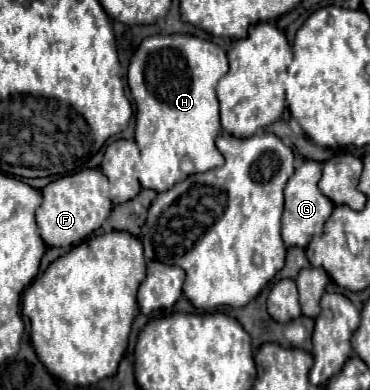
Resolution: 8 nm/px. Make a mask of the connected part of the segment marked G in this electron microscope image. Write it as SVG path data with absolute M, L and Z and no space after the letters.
M303 161L301 167L293 173L293 177L287 181L285 187L285 209L283 209L283 219L281 219L281 237L285 245L297 245L297 247L307 247L313 235L323 233L323 225L327 217L333 211L333 201L325 197L319 189L319 179L321 179L321 163L319 161Z

